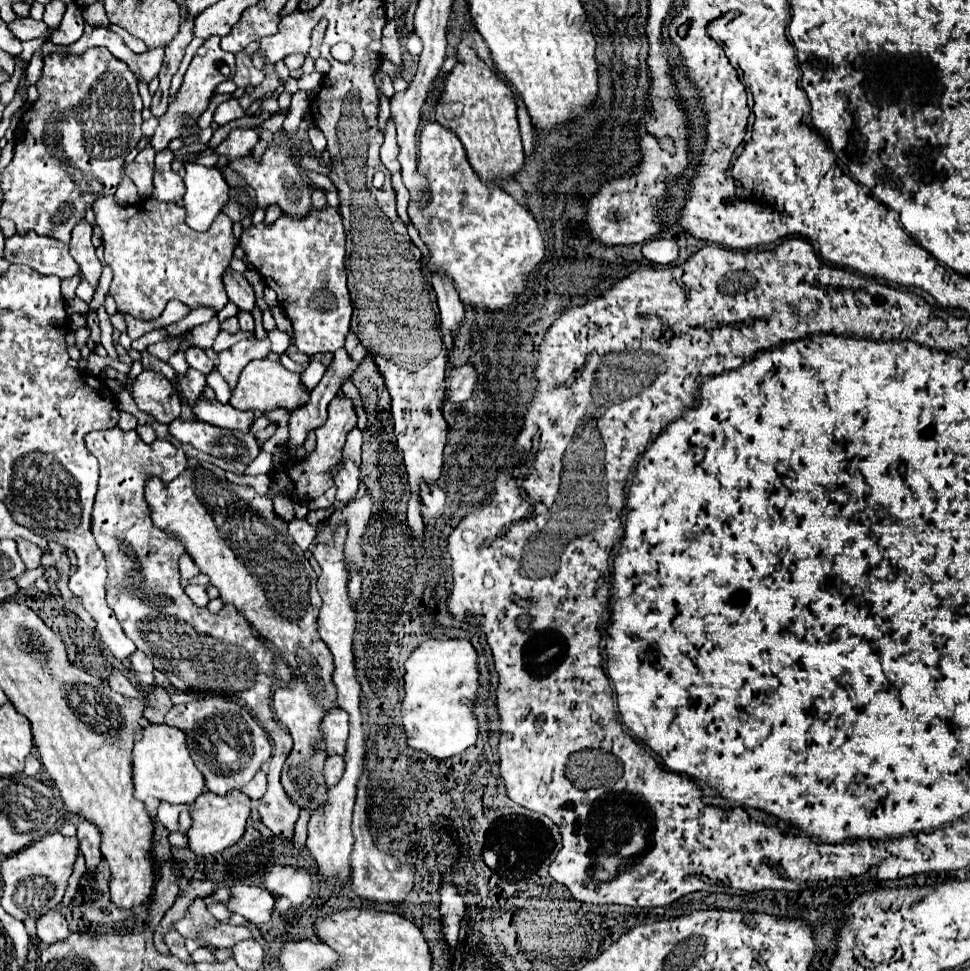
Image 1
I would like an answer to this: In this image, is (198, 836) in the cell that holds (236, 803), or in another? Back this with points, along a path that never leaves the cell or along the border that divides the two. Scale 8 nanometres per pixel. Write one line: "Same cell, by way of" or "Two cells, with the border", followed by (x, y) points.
Same cell, by way of (215, 816)

